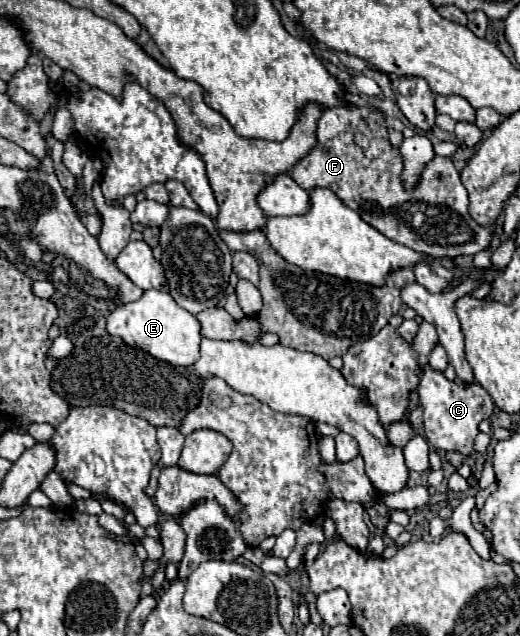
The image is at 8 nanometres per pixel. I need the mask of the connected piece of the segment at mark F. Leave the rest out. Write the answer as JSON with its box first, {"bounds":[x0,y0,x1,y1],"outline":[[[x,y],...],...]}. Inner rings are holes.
{"bounds":[290,104,492,260],"outline":[[[344,104],[328,108],[322,114],[318,122],[318,146],[292,168],[290,176],[306,190],[330,188],[348,208],[358,212],[364,222],[392,242],[404,244],[416,252],[454,260],[462,254],[478,254],[488,248],[492,230],[482,228],[472,218],[468,220],[468,194],[450,158],[434,156],[412,190],[402,186],[402,168],[400,150],[388,140],[386,116],[374,108]],[[356,132],[364,132],[370,138],[366,152],[354,144],[352,136]],[[418,212],[424,216],[424,222],[416,228],[414,216]]]}

